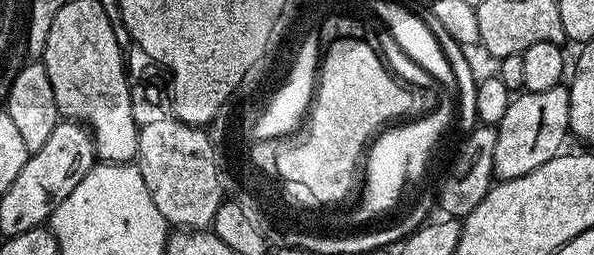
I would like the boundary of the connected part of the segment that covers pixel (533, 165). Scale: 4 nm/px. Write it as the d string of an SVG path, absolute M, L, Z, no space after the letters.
M560 85L553 89L541 89L541 93L523 91L511 100L509 109L505 109L505 117L497 124L497 149L493 151L493 165L495 174L500 180L525 177L525 173L533 173L545 161L564 150L563 142L569 139L571 122L569 121L569 90Z

